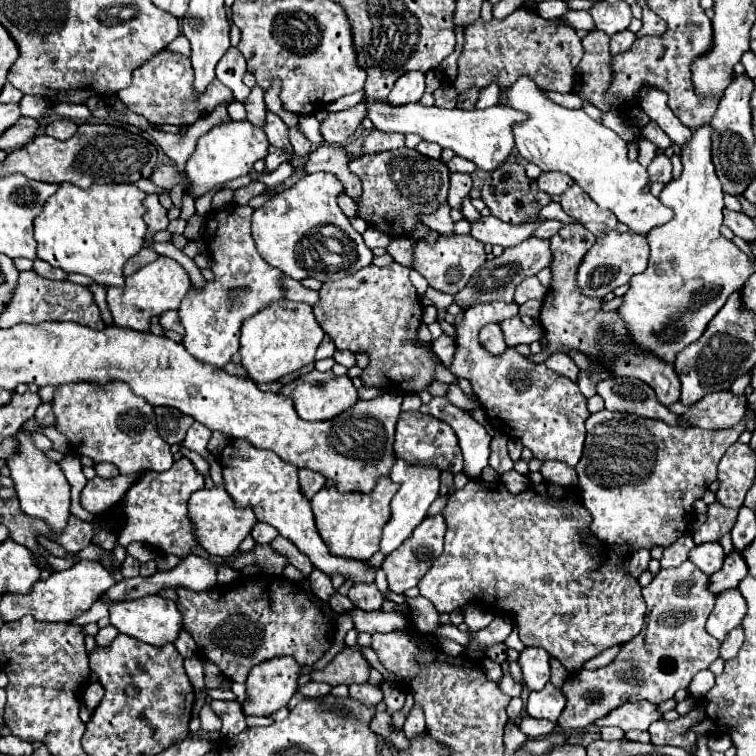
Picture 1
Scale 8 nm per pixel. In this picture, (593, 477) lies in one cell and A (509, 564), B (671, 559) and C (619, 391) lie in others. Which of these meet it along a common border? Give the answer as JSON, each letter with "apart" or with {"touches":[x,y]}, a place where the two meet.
{"A":{"touches":[587,511]},"B":{"touches":[677,538]},"C":{"touches":[645,416]}}

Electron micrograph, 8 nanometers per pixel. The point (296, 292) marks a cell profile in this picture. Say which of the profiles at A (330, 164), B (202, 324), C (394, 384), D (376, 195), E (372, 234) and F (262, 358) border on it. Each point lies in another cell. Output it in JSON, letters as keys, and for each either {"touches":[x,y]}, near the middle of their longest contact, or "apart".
{"A":"apart","B":{"touches":[280,287]},"C":{"touches":[317,300]},"D":"apart","E":"apart","F":{"touches":[298,301]}}

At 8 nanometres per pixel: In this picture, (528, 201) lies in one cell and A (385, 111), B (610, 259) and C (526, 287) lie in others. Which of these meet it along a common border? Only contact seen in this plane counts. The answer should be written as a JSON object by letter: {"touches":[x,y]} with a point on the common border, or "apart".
{"A":{"touches":[497,166]},"B":"apart","C":"apart"}

